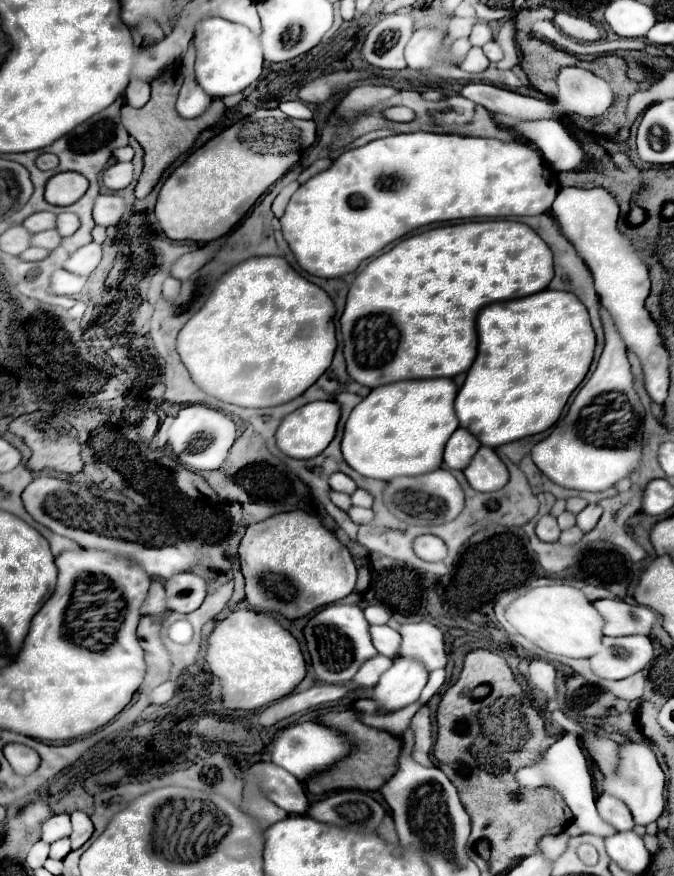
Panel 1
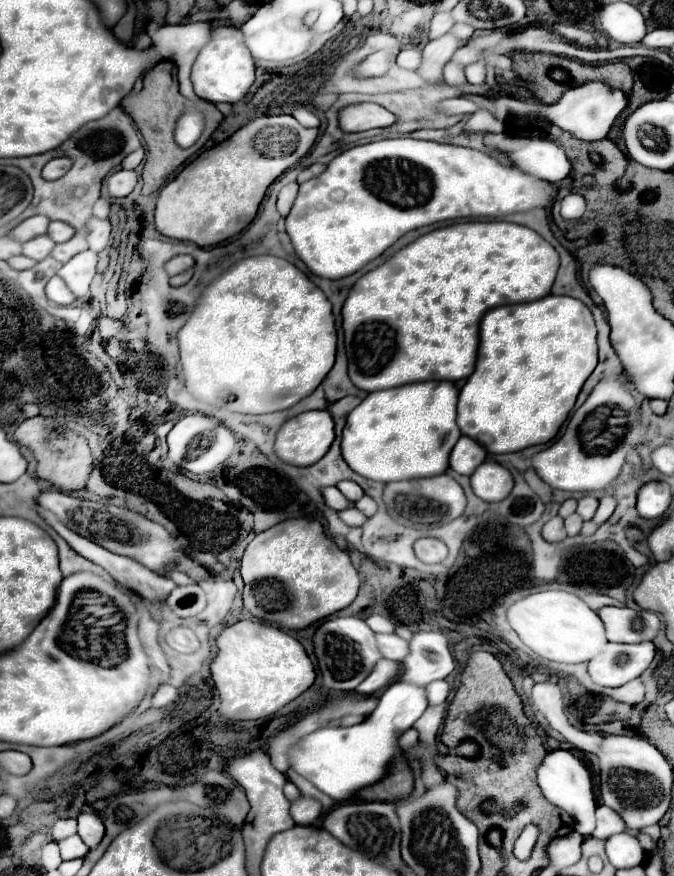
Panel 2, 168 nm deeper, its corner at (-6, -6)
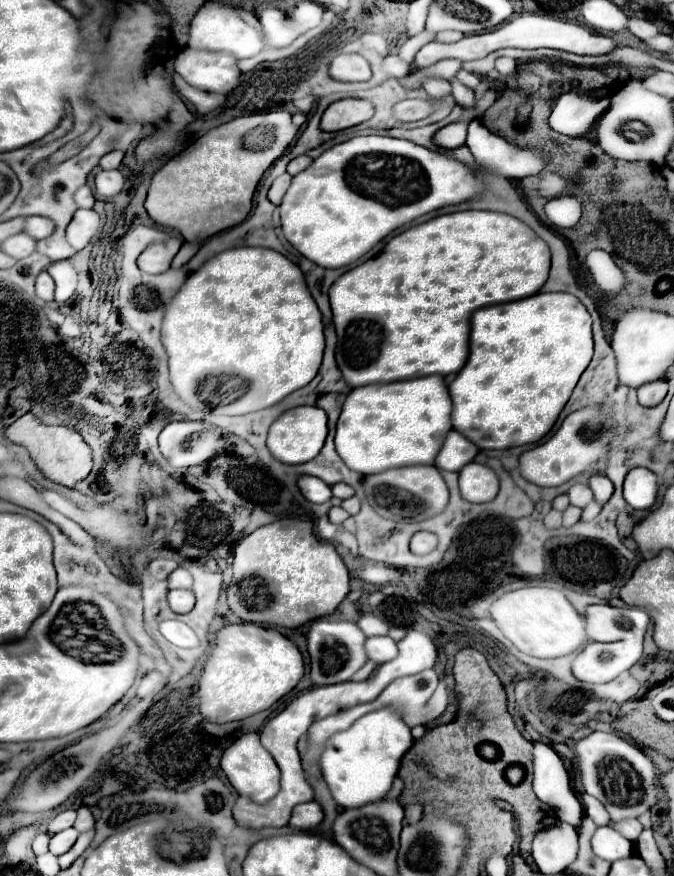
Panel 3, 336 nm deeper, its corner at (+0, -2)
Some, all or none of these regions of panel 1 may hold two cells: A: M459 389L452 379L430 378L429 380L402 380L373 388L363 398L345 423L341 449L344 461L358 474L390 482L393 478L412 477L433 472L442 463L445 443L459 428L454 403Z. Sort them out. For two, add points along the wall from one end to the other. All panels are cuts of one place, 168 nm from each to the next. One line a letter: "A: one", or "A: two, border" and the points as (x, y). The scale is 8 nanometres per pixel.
A: one

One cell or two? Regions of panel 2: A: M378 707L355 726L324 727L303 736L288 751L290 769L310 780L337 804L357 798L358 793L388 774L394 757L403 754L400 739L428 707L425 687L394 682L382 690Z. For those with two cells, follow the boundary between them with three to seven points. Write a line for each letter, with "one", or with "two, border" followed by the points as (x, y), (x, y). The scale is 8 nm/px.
A: one

